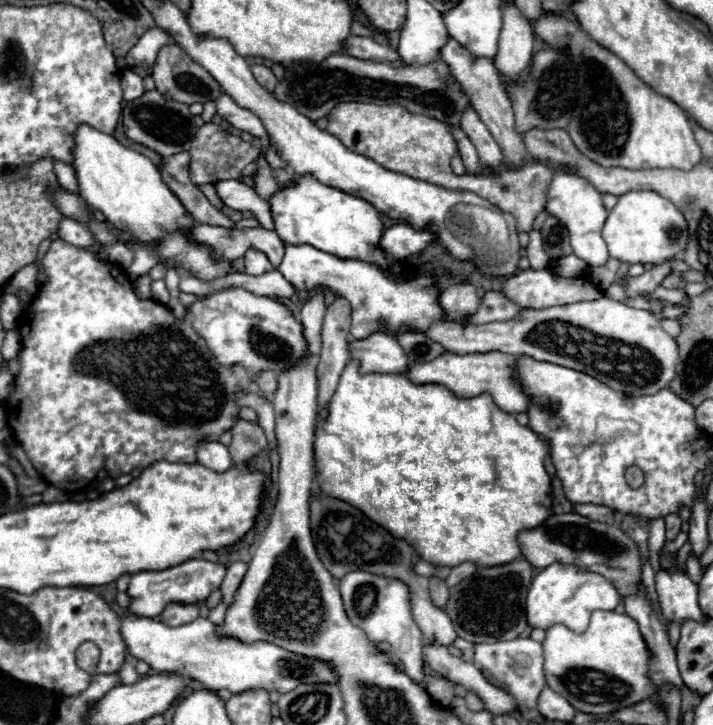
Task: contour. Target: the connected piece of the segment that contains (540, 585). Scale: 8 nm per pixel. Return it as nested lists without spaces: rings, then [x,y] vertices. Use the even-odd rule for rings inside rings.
[[[551,564],[533,578],[527,596],[527,622],[531,628],[547,630],[553,624],[565,624],[573,632],[585,632],[593,610],[615,610],[619,604],[617,590],[599,574],[575,566]]]

